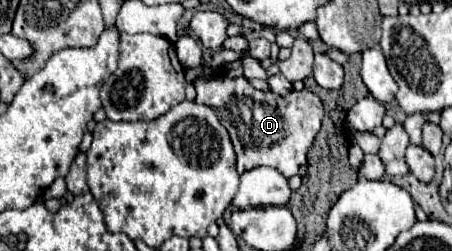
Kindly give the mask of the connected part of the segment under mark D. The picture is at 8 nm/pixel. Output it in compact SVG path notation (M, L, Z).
M224 71L216 75L220 77L194 81L198 93L196 103L204 103L216 111L220 123L228 129L238 155L238 173L268 165L278 169L286 178L296 175L298 169L306 165L306 151L321 129L324 107L320 97L310 89L292 91L282 97L254 89L246 77L232 79L226 77Z

